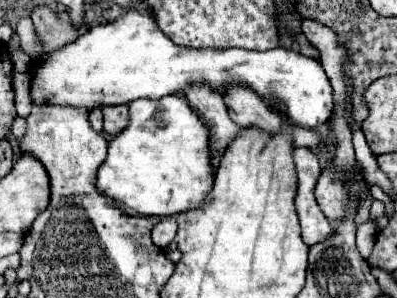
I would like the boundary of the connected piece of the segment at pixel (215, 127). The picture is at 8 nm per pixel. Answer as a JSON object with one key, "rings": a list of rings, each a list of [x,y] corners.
{"rings":[[[191,86],[185,90],[189,104],[199,112],[203,122],[211,132],[211,150],[217,158],[223,156],[227,146],[241,134],[241,126],[237,126],[225,108],[223,96],[215,94],[209,86]]]}

